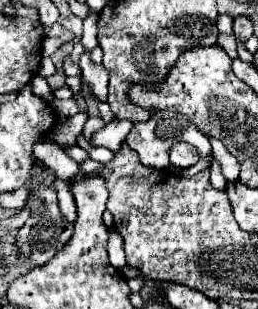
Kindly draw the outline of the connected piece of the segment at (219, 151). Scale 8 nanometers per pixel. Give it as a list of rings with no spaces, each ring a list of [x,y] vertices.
[[[209,137],[208,140],[211,141],[211,145],[213,145],[213,157],[219,161],[225,179],[227,179],[227,181],[235,181],[235,179],[239,177],[239,163],[237,163],[237,159],[225,149],[225,145],[223,145],[219,139]]]

